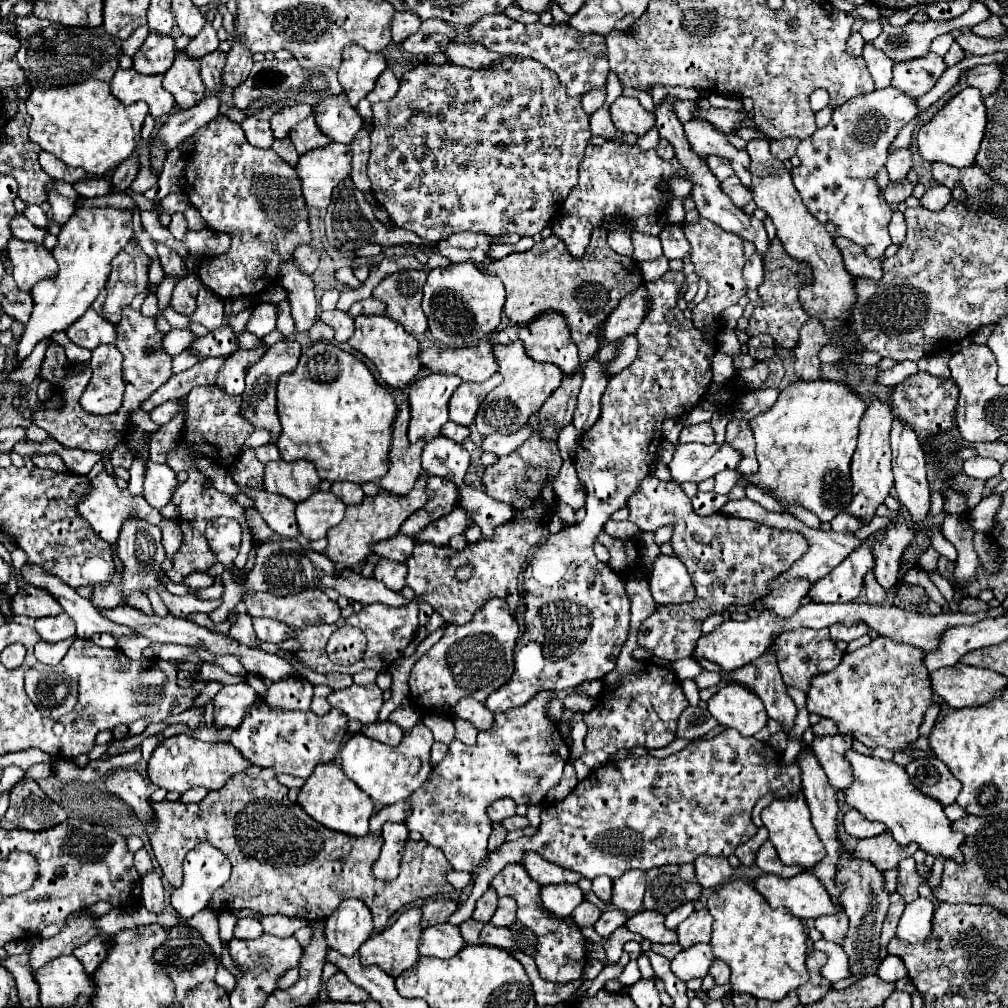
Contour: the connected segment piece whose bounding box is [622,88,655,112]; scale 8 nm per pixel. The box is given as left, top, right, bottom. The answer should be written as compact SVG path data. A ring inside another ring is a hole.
M624 88L622 94L627 97L634 97L648 110L649 112L655 111L655 104L650 94L645 91L636 90L635 88Z

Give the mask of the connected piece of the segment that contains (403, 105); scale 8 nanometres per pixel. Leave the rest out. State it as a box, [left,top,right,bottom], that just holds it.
[368,56,590,242]

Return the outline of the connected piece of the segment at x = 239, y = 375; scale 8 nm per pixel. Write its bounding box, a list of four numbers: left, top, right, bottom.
[216,342,268,394]

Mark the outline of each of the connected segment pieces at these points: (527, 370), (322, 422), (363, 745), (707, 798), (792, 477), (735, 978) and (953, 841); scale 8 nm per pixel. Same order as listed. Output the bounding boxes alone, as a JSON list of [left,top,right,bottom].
[[474,342,564,436],[278,342,396,482],[340,722,434,806],[448,728,802,926],[714,380,866,522],[708,880,808,1002],[844,750,964,864]]

